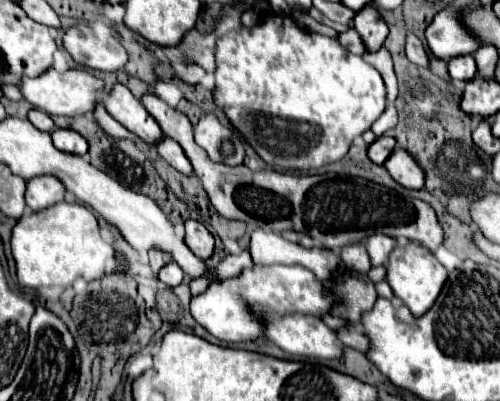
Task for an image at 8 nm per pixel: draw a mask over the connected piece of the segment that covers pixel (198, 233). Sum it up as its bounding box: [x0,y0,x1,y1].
[186,219,214,259]

